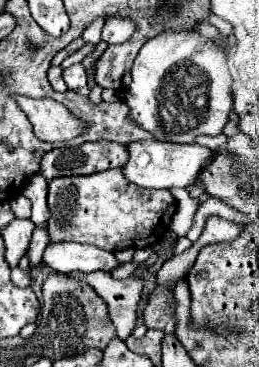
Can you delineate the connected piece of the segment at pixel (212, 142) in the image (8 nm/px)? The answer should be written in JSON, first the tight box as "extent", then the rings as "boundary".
{"extent":[197,133,227,151],"boundary":[[[223,133],[217,135],[217,137],[199,137],[197,139],[197,143],[205,145],[205,147],[209,147],[213,151],[223,151],[225,149],[225,141],[227,141],[227,137]]]}

